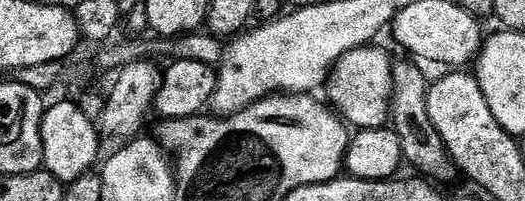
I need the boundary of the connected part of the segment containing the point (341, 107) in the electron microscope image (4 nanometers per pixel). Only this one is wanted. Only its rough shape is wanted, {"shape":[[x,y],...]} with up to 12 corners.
{"shape":[[374,44],[345,54],[329,105],[351,127],[383,129],[394,62]]}

